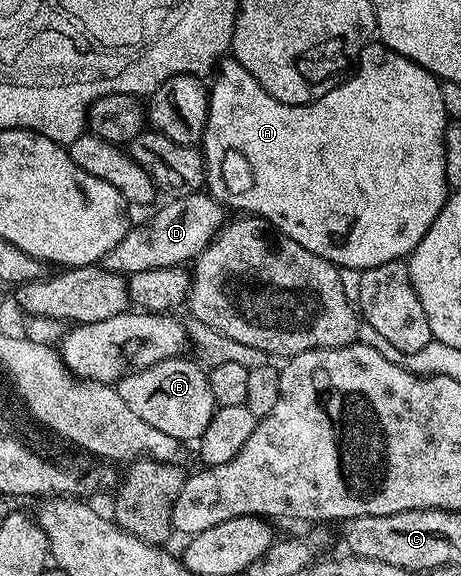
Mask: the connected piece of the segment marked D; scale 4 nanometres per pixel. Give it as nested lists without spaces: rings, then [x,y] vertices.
[[[206,191],[168,201],[171,202],[164,209],[157,210],[148,221],[143,221],[140,225],[132,224],[128,228],[125,239],[121,239],[113,251],[104,255],[101,262],[104,269],[130,275],[137,271],[157,271],[161,267],[174,269],[186,266],[199,256],[199,252],[225,224],[224,206]]]

